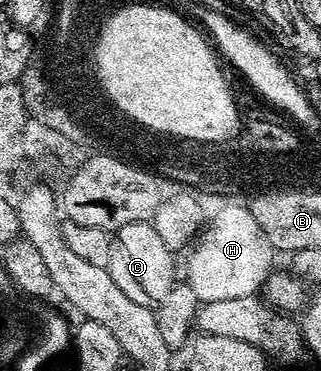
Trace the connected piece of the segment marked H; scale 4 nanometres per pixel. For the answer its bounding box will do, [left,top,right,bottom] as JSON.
[187,204,275,304]

